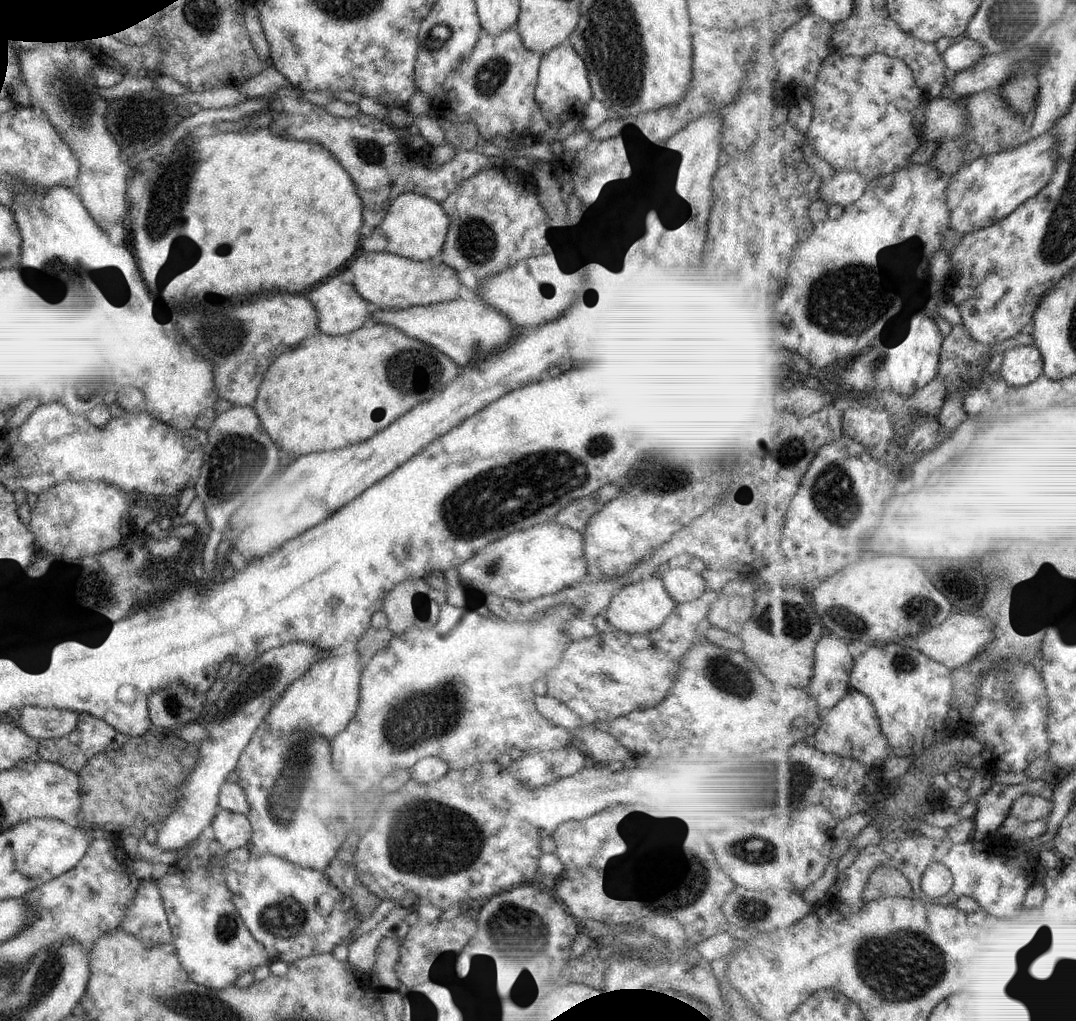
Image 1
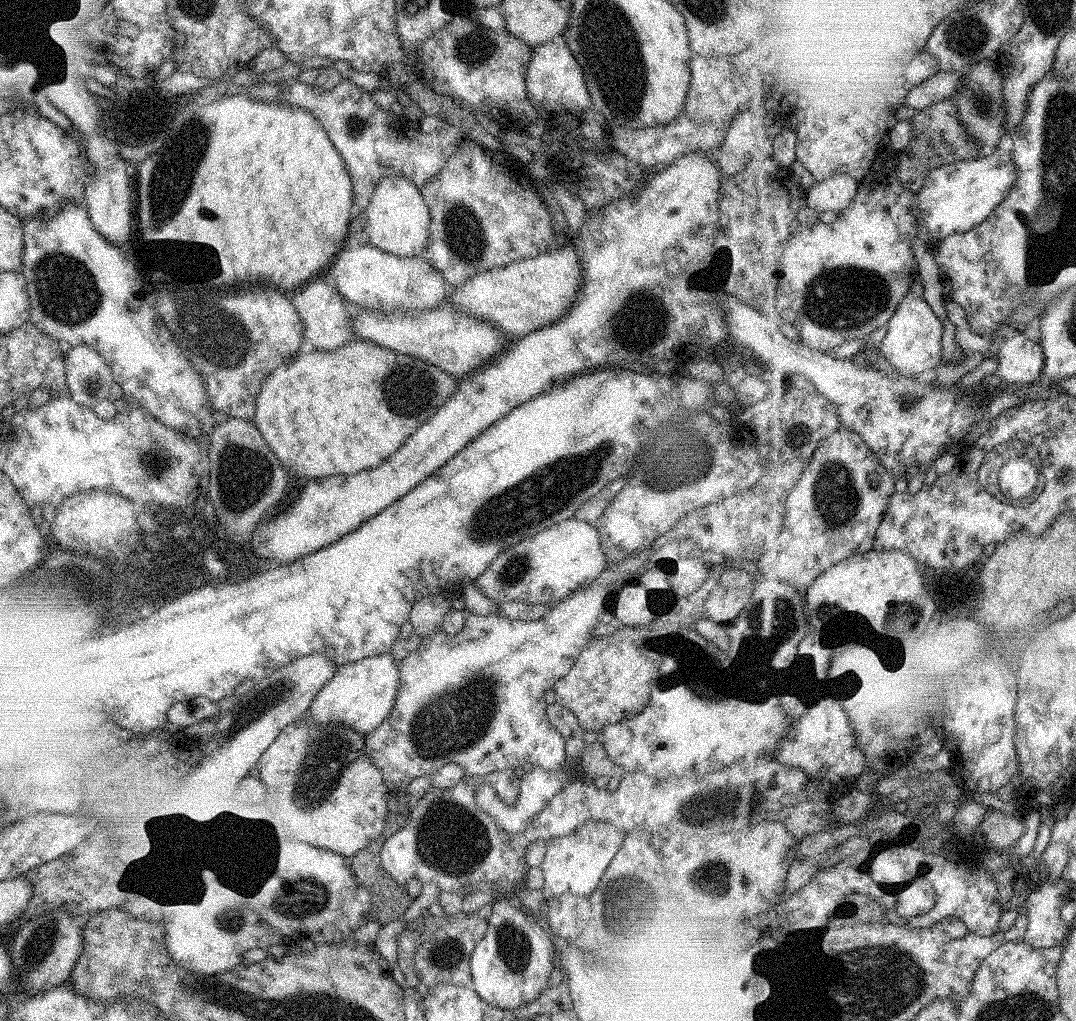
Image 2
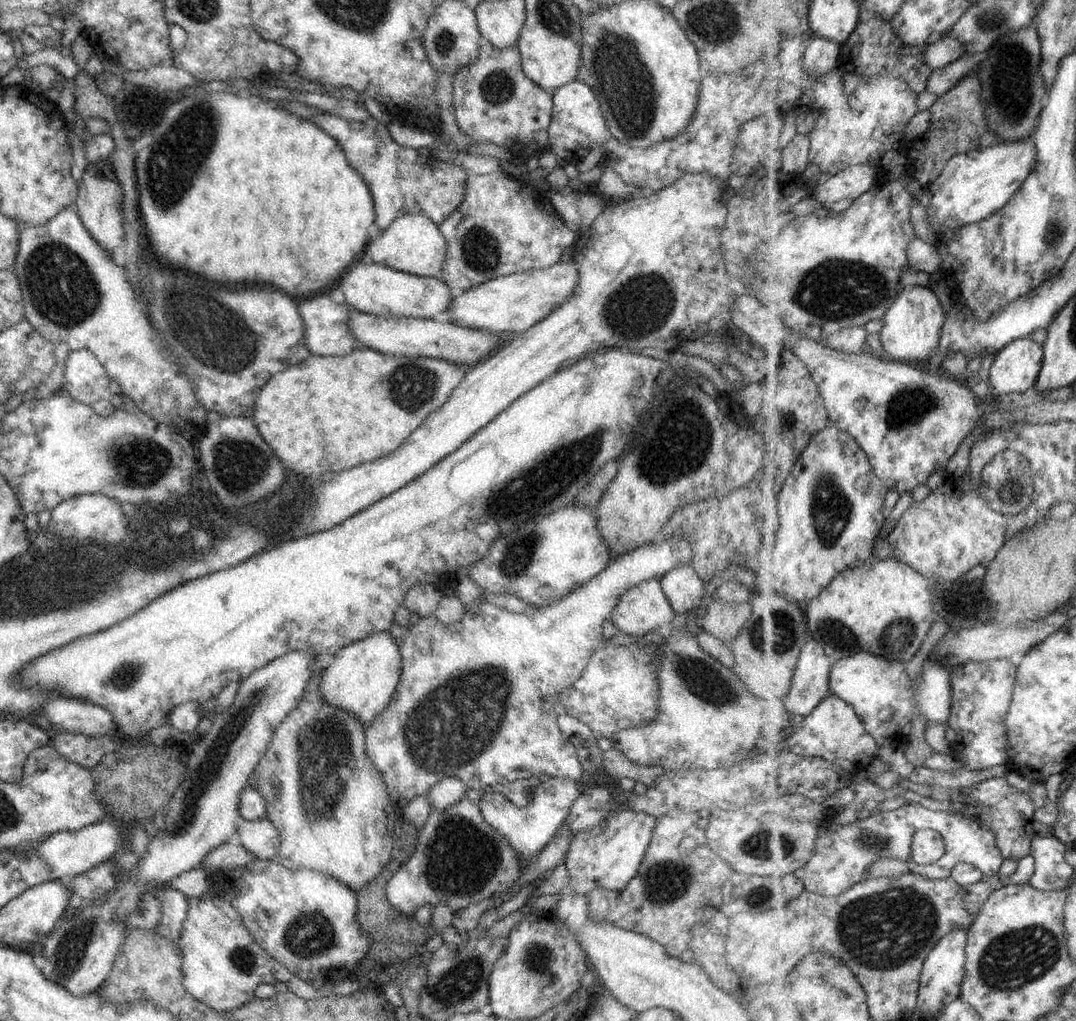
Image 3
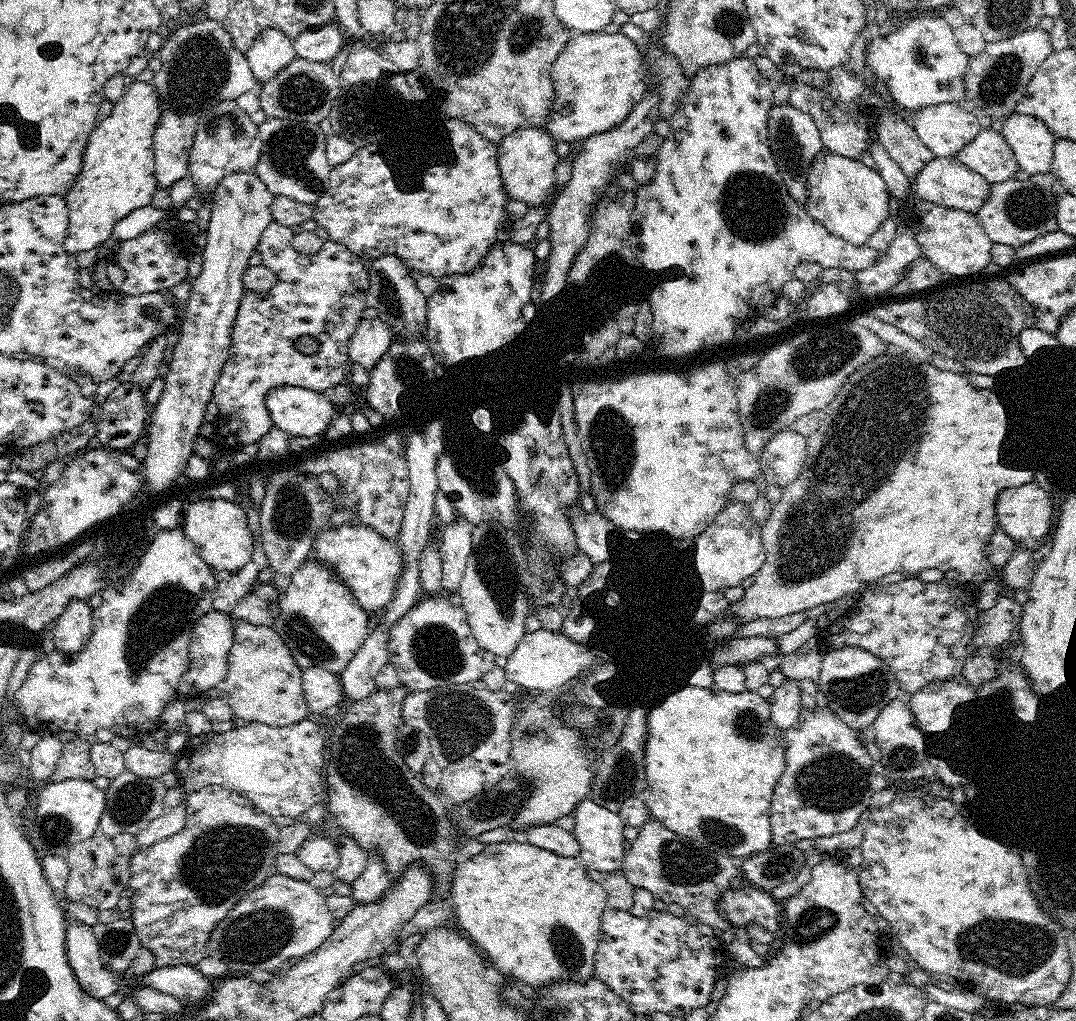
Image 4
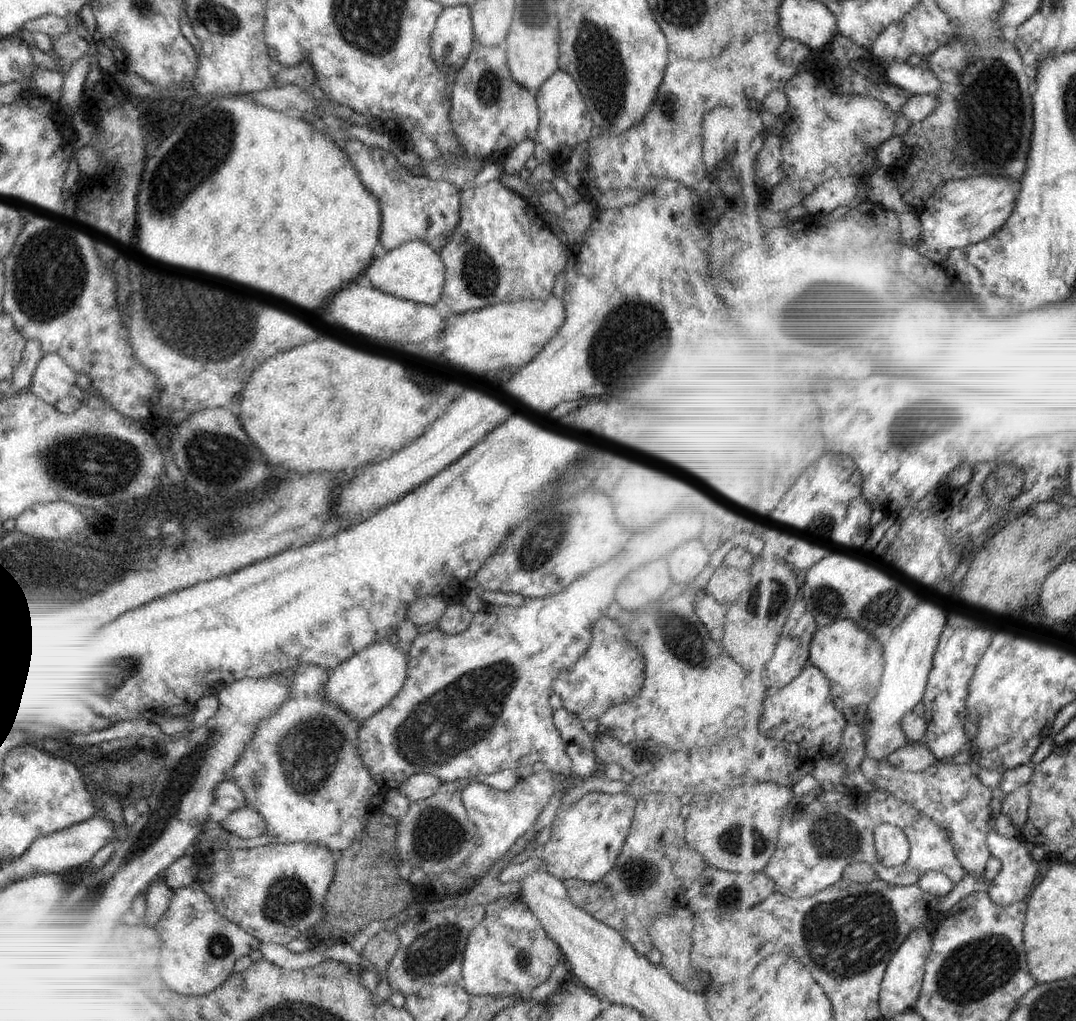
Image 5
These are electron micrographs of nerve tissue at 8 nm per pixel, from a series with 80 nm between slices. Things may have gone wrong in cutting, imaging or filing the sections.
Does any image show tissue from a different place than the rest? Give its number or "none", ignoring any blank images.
4

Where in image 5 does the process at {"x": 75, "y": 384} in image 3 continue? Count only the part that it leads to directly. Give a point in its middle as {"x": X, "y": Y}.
{"x": 51, "y": 379}

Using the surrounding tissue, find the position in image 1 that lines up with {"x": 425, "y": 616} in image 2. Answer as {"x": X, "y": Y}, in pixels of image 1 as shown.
{"x": 400, "y": 604}

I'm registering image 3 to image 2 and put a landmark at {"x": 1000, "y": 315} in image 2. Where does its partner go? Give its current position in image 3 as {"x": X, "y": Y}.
{"x": 1005, "y": 313}

